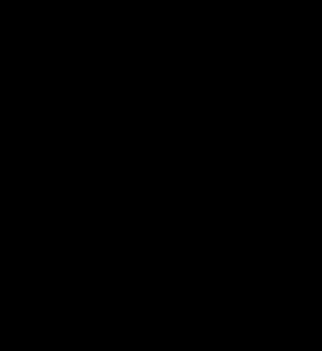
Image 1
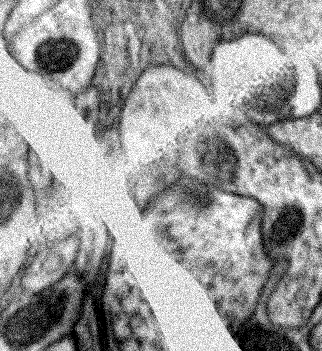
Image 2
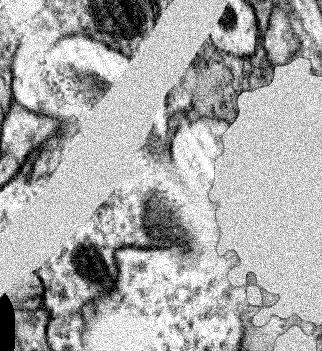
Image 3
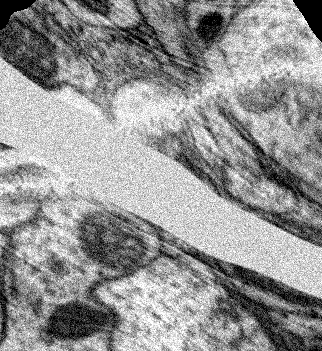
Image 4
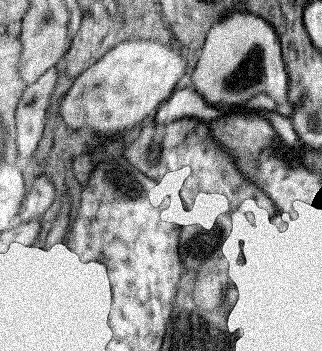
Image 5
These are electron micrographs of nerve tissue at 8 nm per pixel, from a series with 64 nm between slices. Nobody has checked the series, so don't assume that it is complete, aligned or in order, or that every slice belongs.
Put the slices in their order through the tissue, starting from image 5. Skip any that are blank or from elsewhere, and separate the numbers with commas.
5, 2, 3, 4

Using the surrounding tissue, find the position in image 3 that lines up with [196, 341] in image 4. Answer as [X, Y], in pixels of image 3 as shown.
[170, 334]

